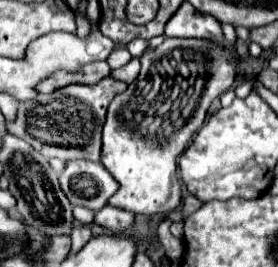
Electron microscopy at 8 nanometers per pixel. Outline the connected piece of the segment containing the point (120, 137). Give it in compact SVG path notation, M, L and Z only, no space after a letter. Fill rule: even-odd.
M222 24L222 34L222 40L164 38L164 42L156 50L148 50L140 56L142 68L138 78L110 102L102 136L102 164L120 184L120 190L110 198L112 206L130 210L134 214L154 216L172 212L182 202L178 156L186 150L192 136L204 124L212 100L216 96L222 96L236 80L238 66L226 46L236 46L238 36L232 24Z

